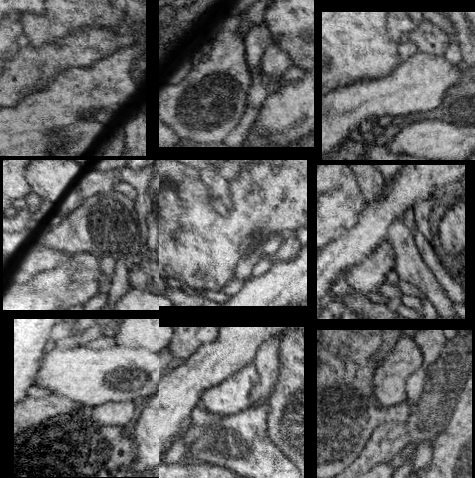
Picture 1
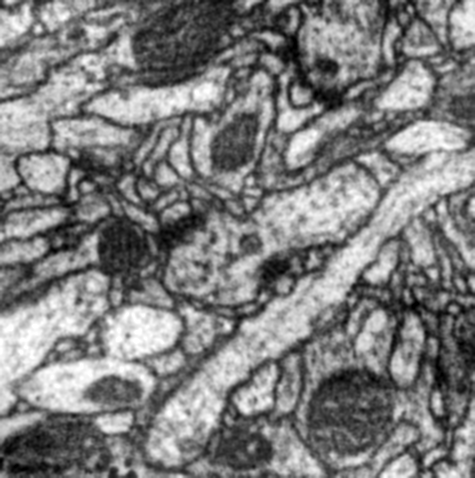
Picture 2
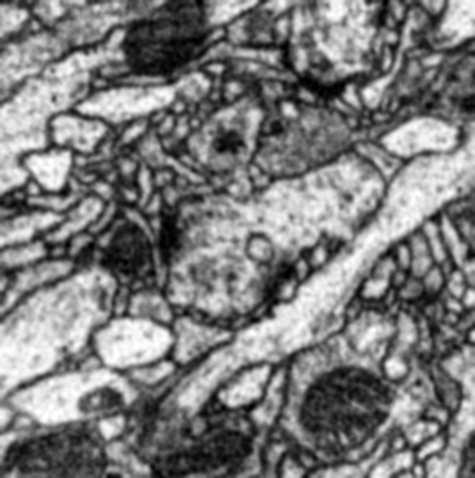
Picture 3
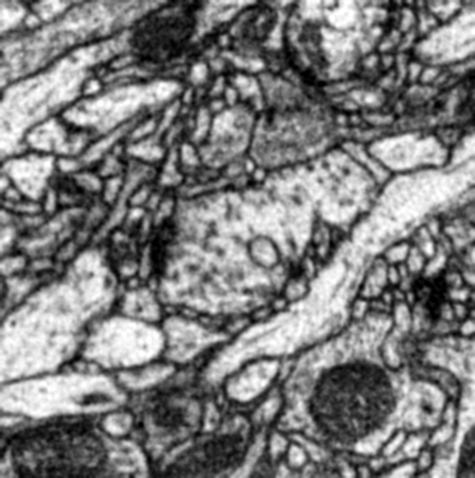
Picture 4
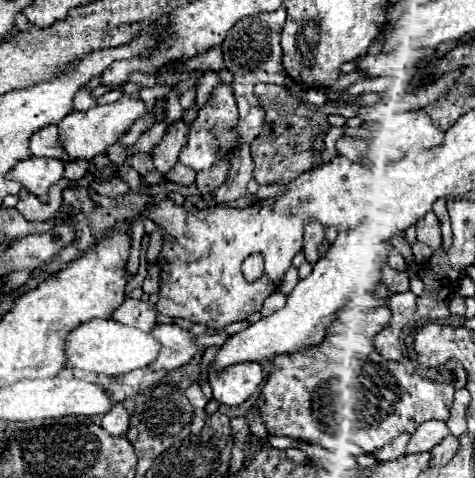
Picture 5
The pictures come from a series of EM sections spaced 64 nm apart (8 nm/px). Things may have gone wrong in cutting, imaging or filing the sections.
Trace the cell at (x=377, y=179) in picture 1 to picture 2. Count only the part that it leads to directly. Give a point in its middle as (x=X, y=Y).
(x=386, y=172)

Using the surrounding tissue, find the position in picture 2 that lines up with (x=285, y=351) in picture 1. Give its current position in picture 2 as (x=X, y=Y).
(x=314, y=347)

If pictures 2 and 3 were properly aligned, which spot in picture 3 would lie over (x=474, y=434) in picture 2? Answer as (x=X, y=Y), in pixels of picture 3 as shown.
(x=465, y=430)

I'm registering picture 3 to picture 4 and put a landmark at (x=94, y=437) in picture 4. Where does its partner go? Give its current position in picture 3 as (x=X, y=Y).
(x=93, y=440)

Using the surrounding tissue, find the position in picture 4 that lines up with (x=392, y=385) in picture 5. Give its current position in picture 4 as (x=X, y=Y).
(x=386, y=391)

